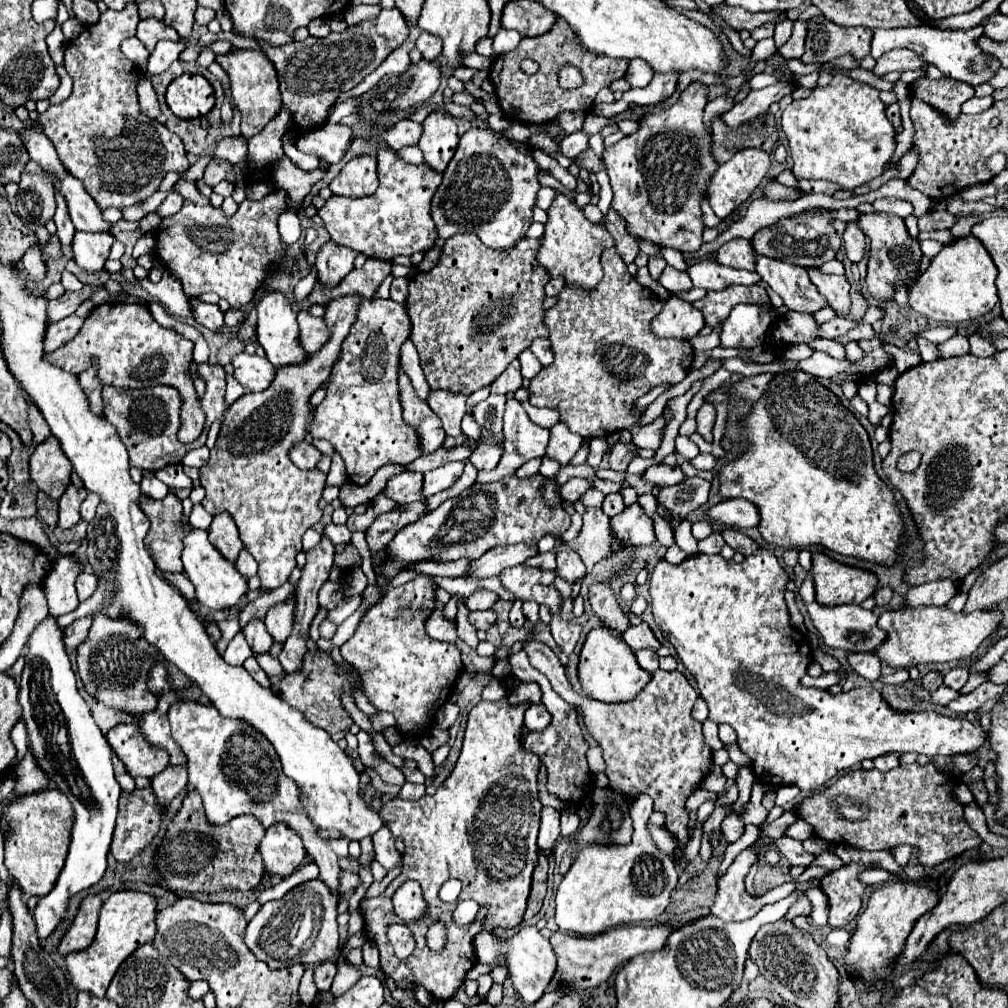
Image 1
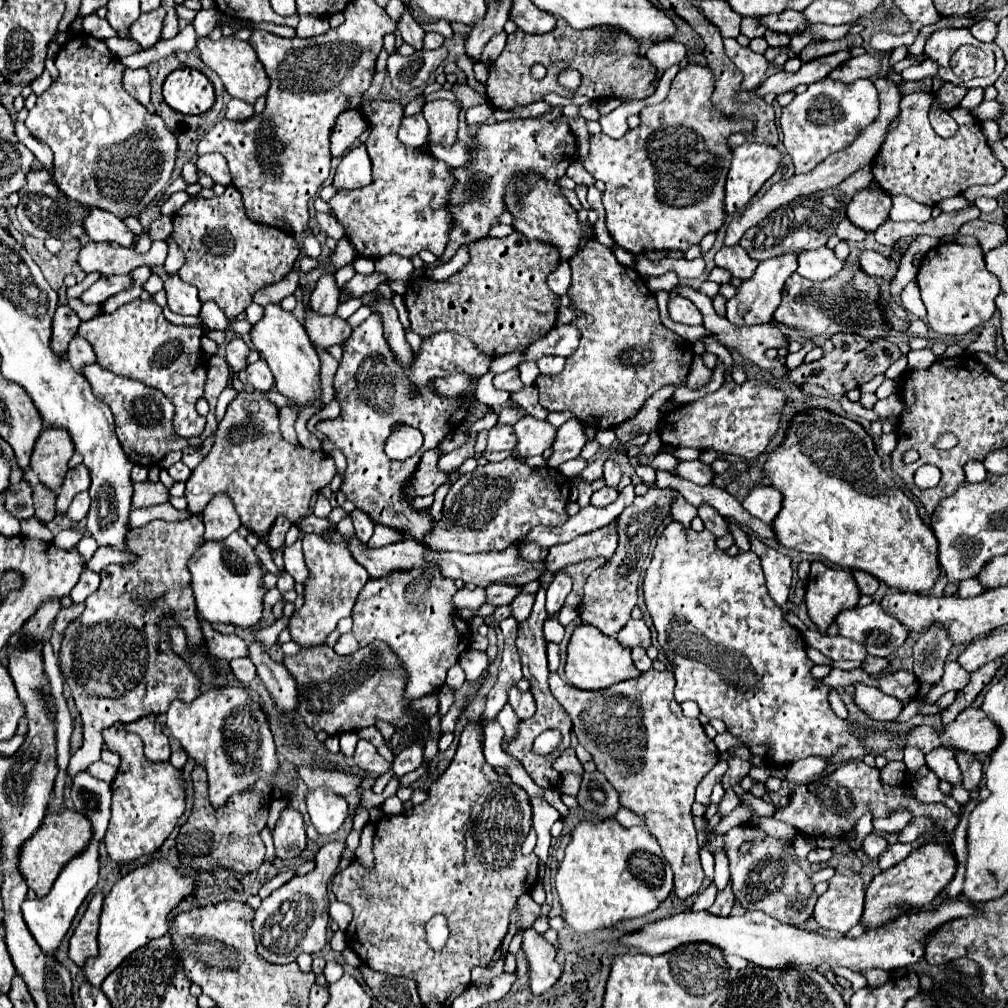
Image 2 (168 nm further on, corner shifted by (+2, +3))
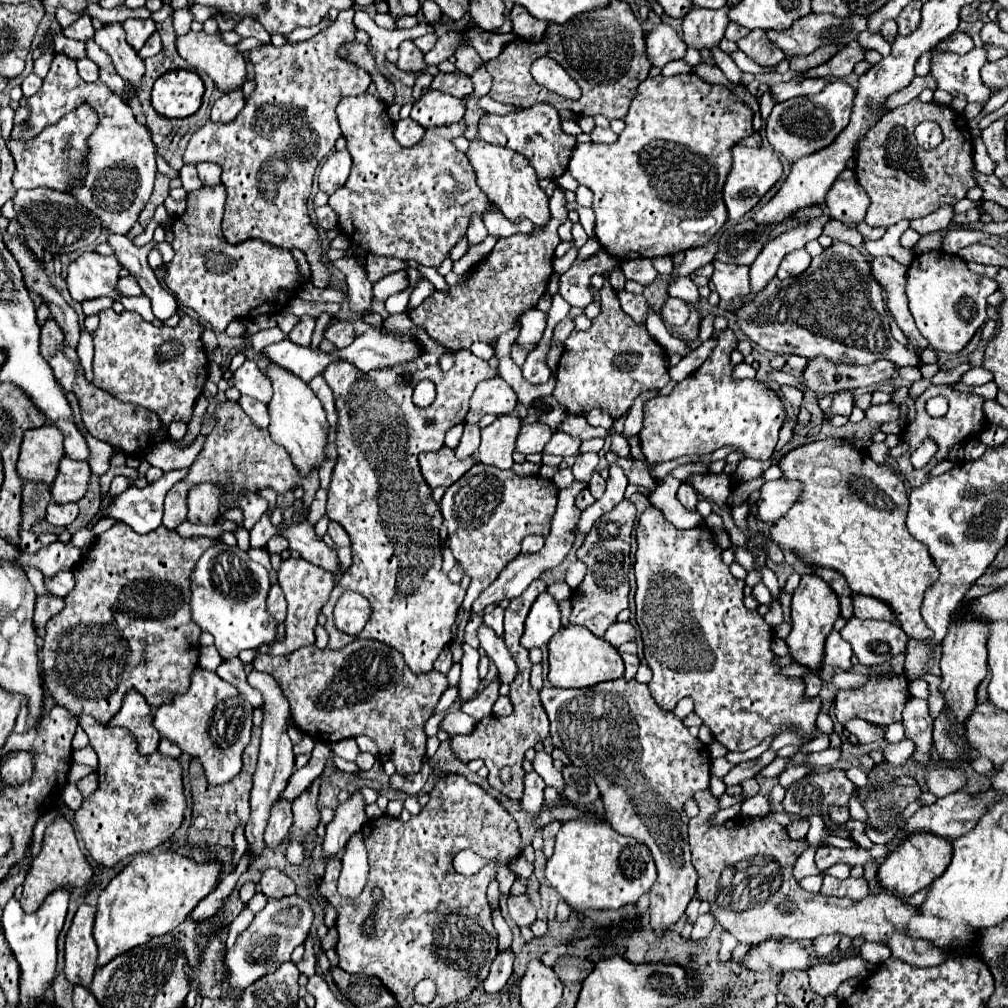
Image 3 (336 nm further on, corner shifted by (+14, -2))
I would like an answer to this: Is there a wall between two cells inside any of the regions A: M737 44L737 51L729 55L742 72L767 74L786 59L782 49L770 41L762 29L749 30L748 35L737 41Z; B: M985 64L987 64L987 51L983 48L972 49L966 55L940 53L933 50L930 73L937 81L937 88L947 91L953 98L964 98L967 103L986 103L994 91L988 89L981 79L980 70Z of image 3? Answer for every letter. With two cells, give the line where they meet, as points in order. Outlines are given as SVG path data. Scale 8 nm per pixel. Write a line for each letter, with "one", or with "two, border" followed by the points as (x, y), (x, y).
A: two, border (738, 49), (745, 52), (757, 64), (761, 66), (771, 65), (773, 67)
B: one

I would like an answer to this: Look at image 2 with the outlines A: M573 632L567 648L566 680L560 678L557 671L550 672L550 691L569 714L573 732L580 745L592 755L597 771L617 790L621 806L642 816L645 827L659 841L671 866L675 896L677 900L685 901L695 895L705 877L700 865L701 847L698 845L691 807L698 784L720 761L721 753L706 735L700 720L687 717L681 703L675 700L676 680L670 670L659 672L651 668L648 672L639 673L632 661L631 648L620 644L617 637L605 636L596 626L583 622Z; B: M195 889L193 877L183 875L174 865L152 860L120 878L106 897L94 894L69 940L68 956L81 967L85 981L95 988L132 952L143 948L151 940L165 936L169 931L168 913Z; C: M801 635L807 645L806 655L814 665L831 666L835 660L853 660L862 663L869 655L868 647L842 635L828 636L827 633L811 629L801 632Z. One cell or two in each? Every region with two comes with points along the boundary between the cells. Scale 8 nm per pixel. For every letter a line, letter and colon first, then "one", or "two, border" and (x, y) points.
A: two, border (641, 674), (623, 679), (602, 689), (580, 689), (565, 680)
B: two, border (105, 897), (102, 900), (98, 919), (96, 934), (97, 954), (89, 957), (80, 966)
C: two, border (807, 646), (818, 649), (833, 660)

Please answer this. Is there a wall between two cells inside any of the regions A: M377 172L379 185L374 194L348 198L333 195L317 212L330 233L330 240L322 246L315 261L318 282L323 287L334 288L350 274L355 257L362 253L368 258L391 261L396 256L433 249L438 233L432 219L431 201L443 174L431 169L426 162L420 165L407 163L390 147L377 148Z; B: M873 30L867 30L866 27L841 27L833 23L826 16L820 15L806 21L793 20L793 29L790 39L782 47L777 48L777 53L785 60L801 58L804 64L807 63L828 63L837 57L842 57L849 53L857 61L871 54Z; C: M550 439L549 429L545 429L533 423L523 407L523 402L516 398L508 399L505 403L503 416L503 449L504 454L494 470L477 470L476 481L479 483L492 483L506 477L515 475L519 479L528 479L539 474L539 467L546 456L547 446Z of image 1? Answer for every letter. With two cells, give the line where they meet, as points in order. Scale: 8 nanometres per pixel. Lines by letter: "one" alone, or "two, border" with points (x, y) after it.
A: two, border (330, 241), (348, 246), (358, 253)
B: two, border (807, 22), (804, 50), (801, 57)
C: two, border (542, 458), (540, 456), (530, 458), (515, 473)

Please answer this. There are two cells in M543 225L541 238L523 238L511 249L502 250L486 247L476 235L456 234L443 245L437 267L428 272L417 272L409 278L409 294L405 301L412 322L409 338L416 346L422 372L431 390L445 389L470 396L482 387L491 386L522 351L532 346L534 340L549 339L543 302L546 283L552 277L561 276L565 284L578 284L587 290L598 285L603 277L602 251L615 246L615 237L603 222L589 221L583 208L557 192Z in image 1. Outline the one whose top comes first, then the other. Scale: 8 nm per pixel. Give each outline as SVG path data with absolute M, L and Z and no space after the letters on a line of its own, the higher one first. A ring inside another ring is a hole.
M557 192L547 210L544 233L539 241L536 260L547 269L550 278L561 276L565 284L578 284L587 290L598 285L603 277L600 257L604 249L615 246L615 237L603 225L603 222L592 222L584 216L583 208L574 205L566 195Z
M456 234L450 237L443 245L442 256L437 263L437 267L432 268L428 272L417 272L412 278L409 278L409 294L405 301L410 322L412 322L412 333L409 338L416 346L422 372L424 372L424 377L426 377L426 382L431 390L445 389L452 391L452 393L463 393L463 395L470 396L478 389L482 389L482 387L491 386L494 379L497 379L522 351L532 346L534 340L538 338L549 339L550 332L545 325L546 308L543 306L543 302L546 299L545 286L551 278L547 269L541 267L538 264L538 260L536 260L539 241L541 241L541 238L523 238L514 244L514 247L511 249L499 250L486 247L476 235Z

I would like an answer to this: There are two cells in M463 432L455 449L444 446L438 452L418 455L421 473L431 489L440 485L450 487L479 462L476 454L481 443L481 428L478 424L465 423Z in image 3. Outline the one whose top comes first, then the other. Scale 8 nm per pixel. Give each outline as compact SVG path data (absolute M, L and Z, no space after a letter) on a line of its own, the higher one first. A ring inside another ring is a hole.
M465 423L463 432L460 444L454 449L456 458L459 458L459 460L464 460L465 457L472 454L476 455L481 443L481 428L478 427L478 424Z
M445 446L438 452L421 452L418 455L418 461L426 484L433 490L440 485L447 488L455 484L479 462L475 454L459 460L456 458L454 449Z

